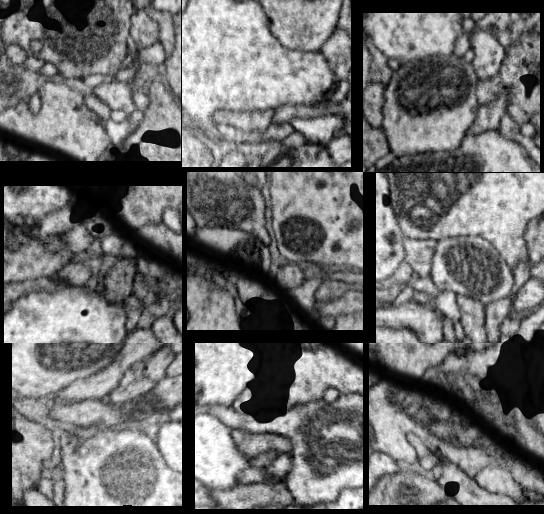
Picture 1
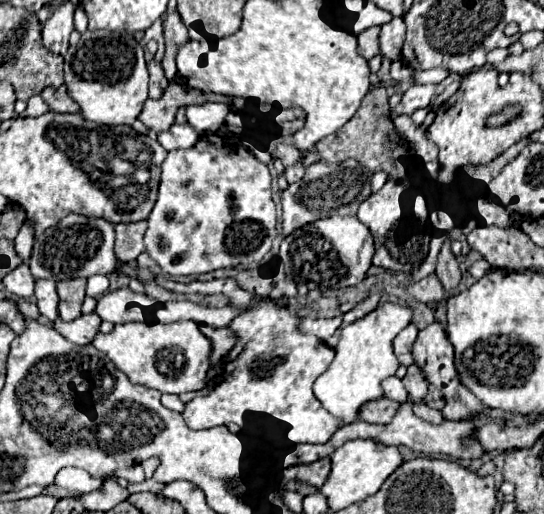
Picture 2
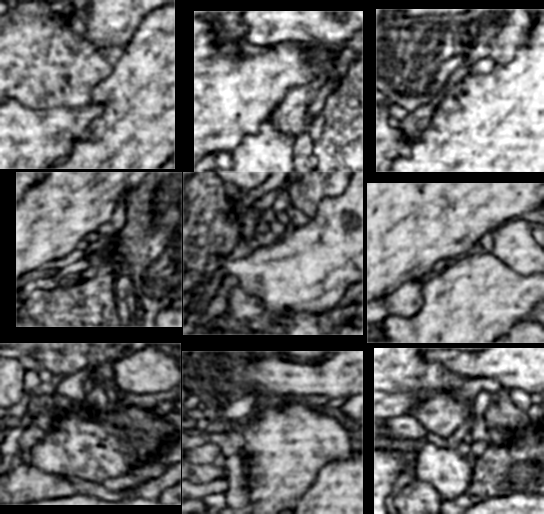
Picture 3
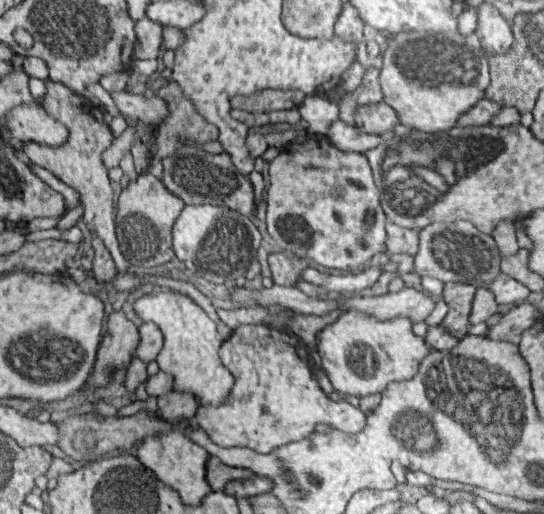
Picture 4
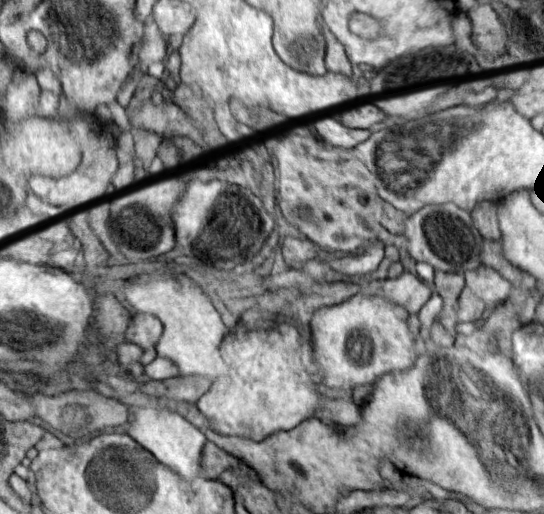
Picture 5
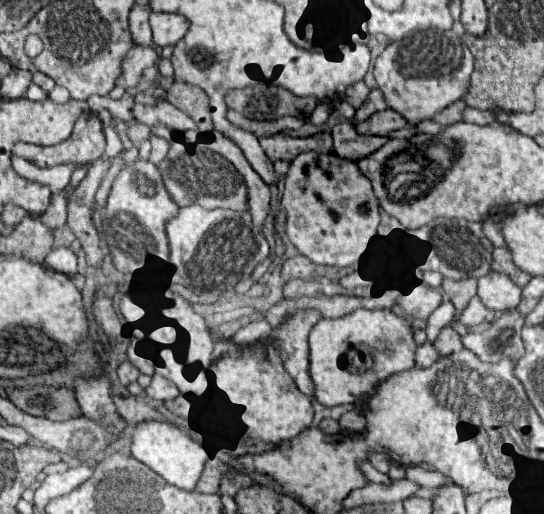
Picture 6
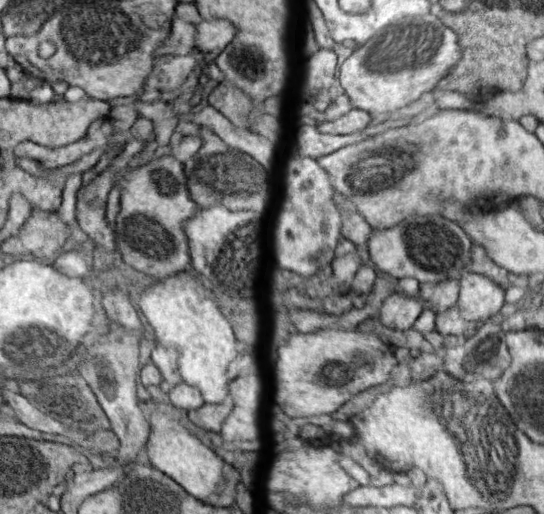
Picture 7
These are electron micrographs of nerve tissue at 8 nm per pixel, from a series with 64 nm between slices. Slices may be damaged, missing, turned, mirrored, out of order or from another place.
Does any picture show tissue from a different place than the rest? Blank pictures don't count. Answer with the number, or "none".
3

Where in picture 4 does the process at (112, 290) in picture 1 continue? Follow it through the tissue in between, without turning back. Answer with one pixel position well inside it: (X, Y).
(104, 270)

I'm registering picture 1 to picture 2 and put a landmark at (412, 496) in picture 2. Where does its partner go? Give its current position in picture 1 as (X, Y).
(134, 470)

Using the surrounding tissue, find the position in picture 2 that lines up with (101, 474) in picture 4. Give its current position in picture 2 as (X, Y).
(446, 478)

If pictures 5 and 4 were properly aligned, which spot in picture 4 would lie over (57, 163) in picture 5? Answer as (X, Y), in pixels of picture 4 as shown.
(50, 137)

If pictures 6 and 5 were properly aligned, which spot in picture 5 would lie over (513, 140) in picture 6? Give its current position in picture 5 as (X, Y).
(508, 123)

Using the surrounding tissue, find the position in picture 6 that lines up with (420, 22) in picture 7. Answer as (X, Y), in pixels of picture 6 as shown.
(443, 34)

